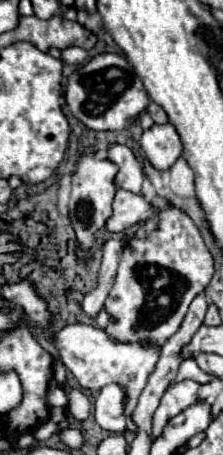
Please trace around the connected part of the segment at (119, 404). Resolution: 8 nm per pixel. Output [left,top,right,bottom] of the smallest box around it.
[95,383,127,433]

